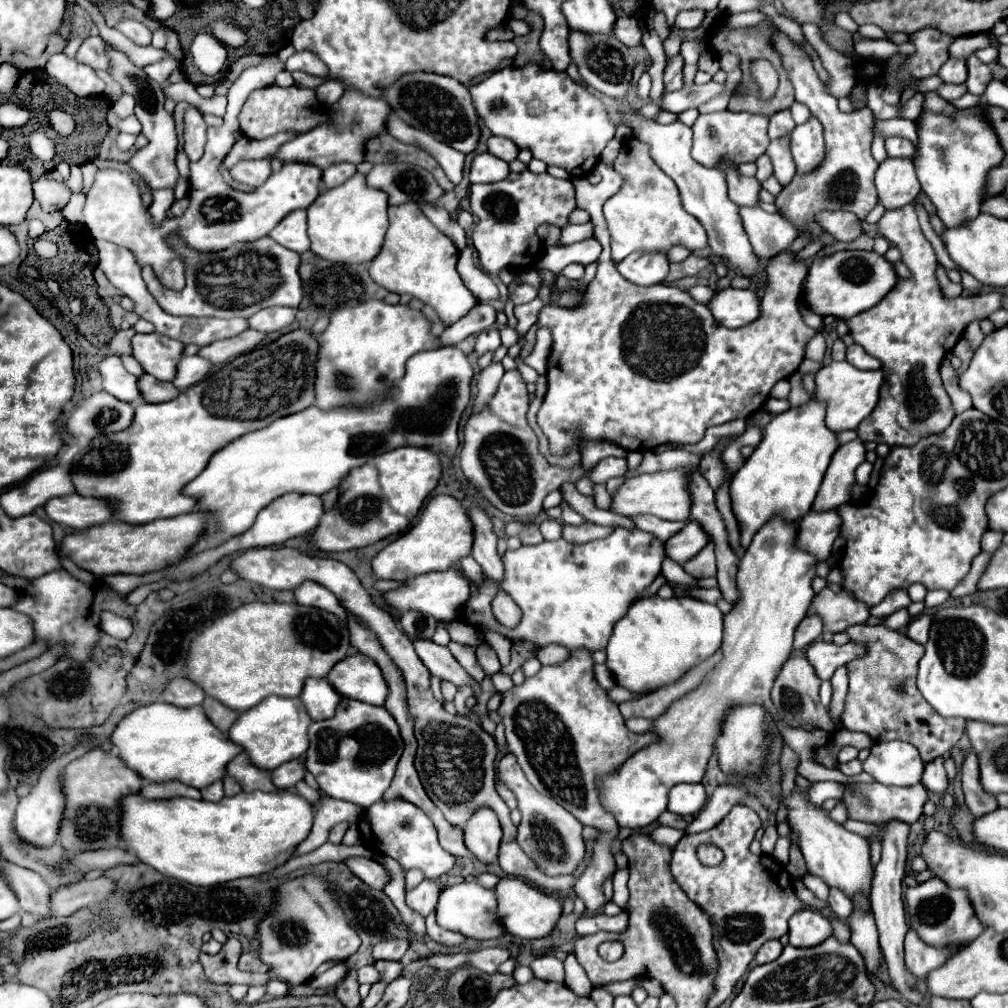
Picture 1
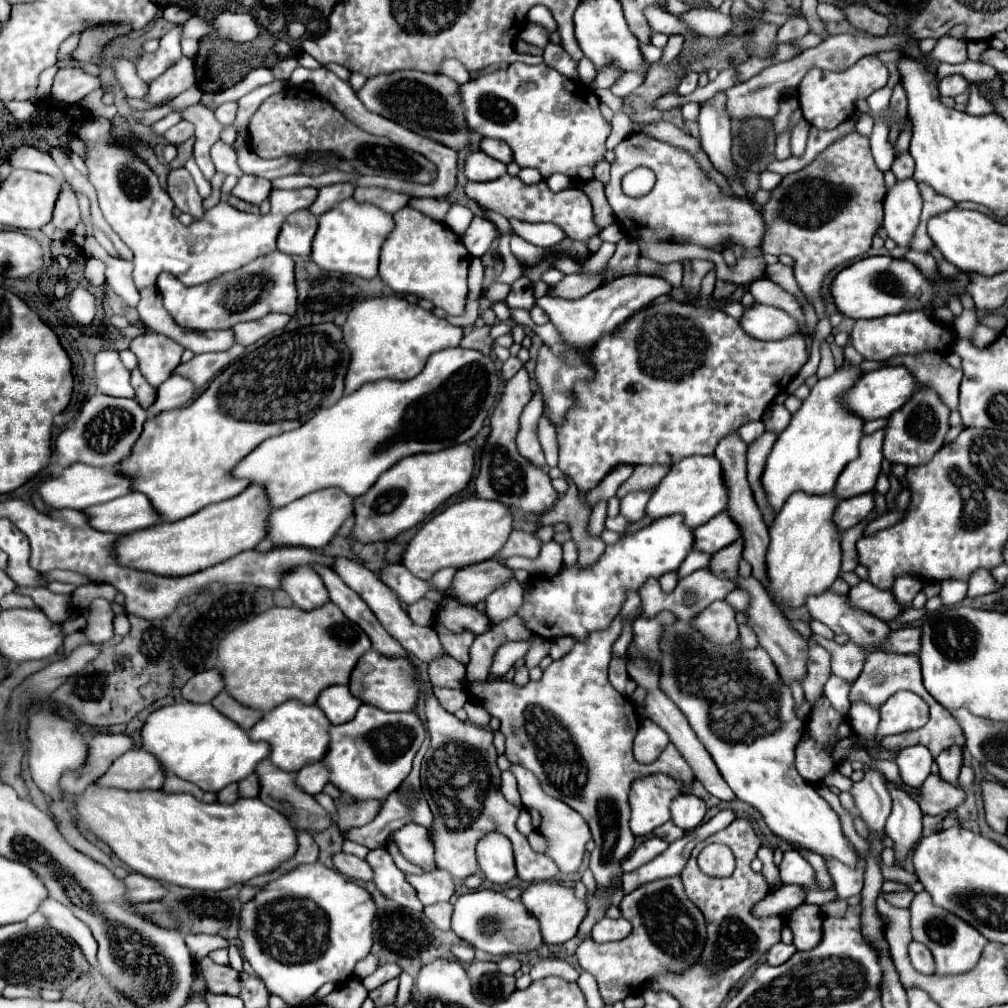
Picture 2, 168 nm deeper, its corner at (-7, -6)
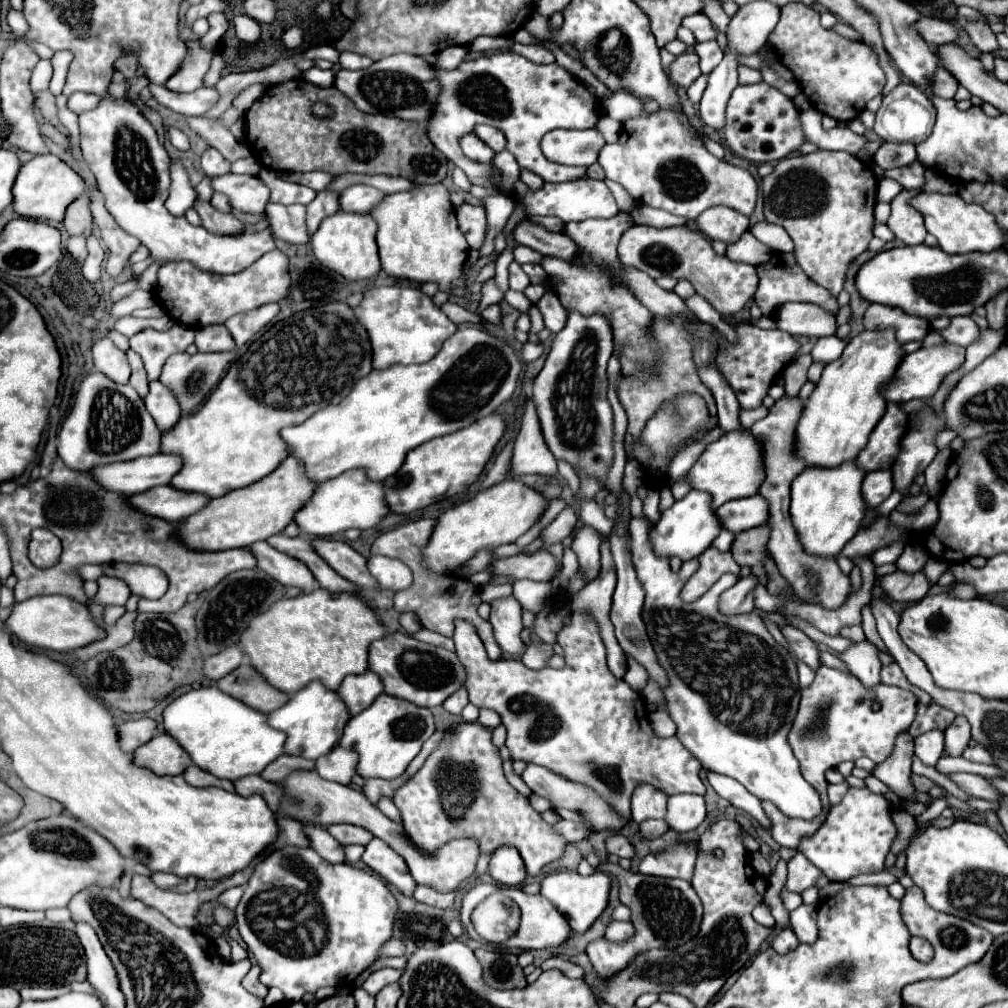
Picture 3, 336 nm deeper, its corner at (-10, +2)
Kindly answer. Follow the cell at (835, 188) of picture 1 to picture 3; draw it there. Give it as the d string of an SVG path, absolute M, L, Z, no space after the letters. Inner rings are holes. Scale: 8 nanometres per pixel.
M818 149L808 155L794 155L778 161L774 171L762 179L762 195L764 195L764 215L768 223L780 225L786 229L790 239L794 241L794 257L802 271L818 281L824 289L834 293L834 297L842 291L844 275L848 263L868 249L870 239L874 237L874 205L876 205L878 179L862 163L856 155L846 151L826 151Z

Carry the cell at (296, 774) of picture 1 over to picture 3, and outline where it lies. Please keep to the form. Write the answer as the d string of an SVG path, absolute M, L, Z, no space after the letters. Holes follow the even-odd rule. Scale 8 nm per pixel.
M336 747L328 755L322 755L320 759L316 759L314 763L316 763L316 771L322 779L348 785L352 775L354 775L356 761L358 761L356 753L346 751L342 747Z

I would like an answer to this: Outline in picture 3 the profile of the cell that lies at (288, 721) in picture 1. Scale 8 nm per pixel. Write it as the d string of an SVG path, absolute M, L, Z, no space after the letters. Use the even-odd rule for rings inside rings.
M314 681L306 687L302 687L298 693L290 695L290 701L282 705L282 709L276 709L268 715L268 725L286 733L286 755L302 755L304 759L318 759L326 753L330 753L340 737L346 721L350 719L350 713L346 705L336 697L334 691L320 685L320 681Z

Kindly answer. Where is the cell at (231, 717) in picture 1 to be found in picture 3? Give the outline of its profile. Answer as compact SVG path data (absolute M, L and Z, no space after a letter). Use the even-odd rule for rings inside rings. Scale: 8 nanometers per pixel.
M242 663L238 669L234 669L230 675L222 677L216 687L242 701L244 705L250 705L252 709L268 715L282 707L288 701L288 695L270 687L248 663Z

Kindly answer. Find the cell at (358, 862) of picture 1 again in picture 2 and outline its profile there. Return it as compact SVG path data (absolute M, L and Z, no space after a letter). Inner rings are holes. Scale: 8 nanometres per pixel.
M335 853L331 859L333 859L333 867L351 879L363 879L363 881L373 879L371 867L367 865L365 859L359 859L359 857L347 855L347 853Z

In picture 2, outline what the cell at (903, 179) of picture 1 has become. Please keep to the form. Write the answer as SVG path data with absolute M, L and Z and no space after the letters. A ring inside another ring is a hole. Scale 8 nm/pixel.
M913 179L897 181L893 189L887 191L883 201L885 221L883 227L887 235L899 245L909 249L921 215L921 193Z

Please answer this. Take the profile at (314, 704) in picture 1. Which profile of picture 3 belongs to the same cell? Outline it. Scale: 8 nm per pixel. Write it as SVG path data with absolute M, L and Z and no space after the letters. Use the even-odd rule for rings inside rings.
M366 671L362 675L346 677L336 693L348 707L348 713L358 715L370 705L370 701L374 701L382 693L382 683L376 673Z

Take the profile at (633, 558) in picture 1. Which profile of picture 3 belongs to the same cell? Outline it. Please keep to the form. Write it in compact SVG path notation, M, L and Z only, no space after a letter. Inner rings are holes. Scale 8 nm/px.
M690 491L684 499L676 501L670 509L666 509L660 515L658 523L648 531L648 537L652 543L652 551L658 557L666 559L680 557L682 561L686 561L704 553L718 533L720 533L720 523L718 517L714 515L714 509L710 507L710 495L704 491Z

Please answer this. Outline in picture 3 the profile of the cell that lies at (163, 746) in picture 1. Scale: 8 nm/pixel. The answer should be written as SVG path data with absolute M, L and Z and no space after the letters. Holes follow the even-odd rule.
M200 687L200 689L180 695L164 709L162 717L164 717L162 719L164 731L170 733L170 737L174 737L178 741L178 745L182 745L182 749L186 749L186 753L190 753L192 763L222 779L234 781L244 775L258 775L270 761L274 761L278 755L284 753L282 745L284 745L286 735L282 731L272 729L266 723L264 713L258 713L258 711L246 707L244 703L236 701L234 697L228 697L226 693L218 691L216 687Z

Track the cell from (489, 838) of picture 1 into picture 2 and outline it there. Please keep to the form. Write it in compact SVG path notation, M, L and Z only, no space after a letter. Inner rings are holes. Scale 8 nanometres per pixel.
M489 833L479 841L477 861L483 875L495 885L507 885L517 877L511 841L501 833Z

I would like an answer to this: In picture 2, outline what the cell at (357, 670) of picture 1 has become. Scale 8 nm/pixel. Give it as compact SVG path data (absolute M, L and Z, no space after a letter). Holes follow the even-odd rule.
M375 649L367 651L355 665L353 673L351 673L351 681L349 687L353 693L357 693L359 699L363 699L363 703L375 705L383 711L413 711L413 707L419 701L421 691L425 689L425 685L429 685L427 681L423 681L419 667L405 657L387 657Z

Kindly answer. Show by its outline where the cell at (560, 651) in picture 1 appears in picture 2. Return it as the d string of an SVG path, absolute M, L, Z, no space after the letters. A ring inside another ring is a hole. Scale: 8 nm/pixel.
M559 637L559 639L555 639L553 643L551 643L551 657L553 659L559 659L559 657L563 657L563 655L567 655L569 651L571 651L571 647L575 645L575 637Z

